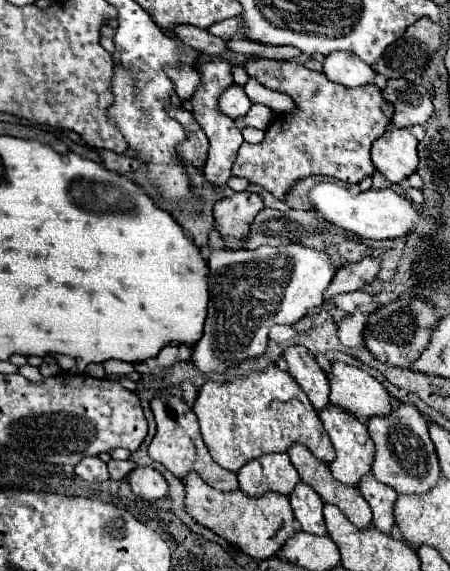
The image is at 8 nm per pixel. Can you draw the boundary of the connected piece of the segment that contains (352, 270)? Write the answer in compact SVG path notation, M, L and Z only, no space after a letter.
M365 256L359 262L343 266L341 270L337 270L333 284L329 284L329 288L325 290L325 300L329 300L329 296L335 296L337 292L361 290L365 284L369 284L377 278L381 264L383 264L381 256Z

